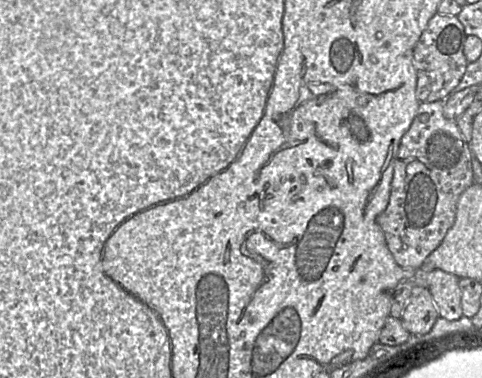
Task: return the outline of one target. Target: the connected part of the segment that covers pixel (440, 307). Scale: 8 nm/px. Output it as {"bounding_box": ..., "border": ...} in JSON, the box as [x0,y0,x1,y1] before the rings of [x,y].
{"bounding_box":[427,269,463,320],"border":[[[440,269],[427,275],[429,289],[439,315],[448,320],[457,320],[463,315],[459,278]]]}

